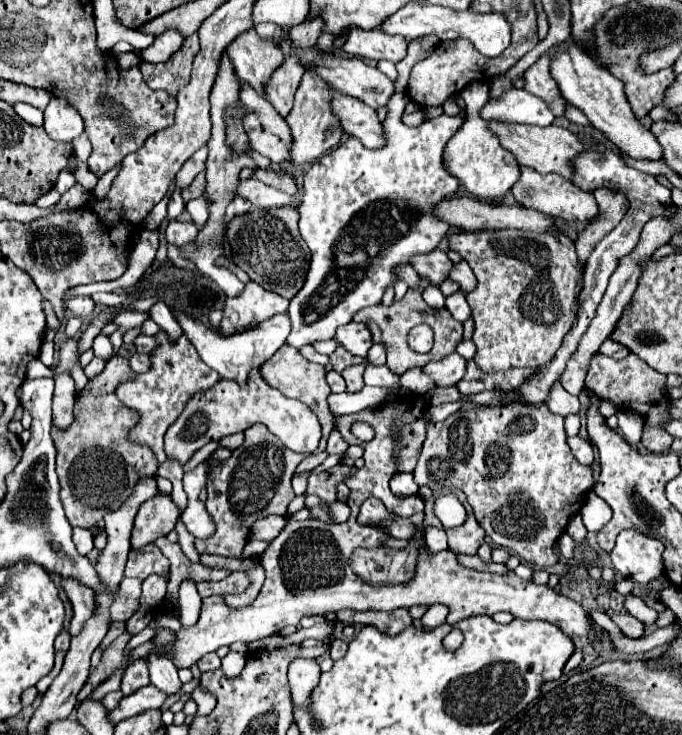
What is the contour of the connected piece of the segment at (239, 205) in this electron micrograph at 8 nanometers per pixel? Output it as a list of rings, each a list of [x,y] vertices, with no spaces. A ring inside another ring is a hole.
[[[233,198],[227,206],[227,214],[225,214],[225,222],[223,222],[223,228],[227,228],[227,222],[231,222],[231,218],[235,218],[237,214],[245,214],[249,210],[249,202],[243,200],[243,198]]]

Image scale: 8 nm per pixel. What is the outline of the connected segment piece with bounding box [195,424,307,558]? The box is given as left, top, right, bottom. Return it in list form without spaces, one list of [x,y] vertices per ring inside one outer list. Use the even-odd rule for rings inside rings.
[[[255,424],[245,430],[245,442],[233,450],[233,456],[217,468],[207,484],[207,512],[215,522],[215,534],[206,540],[195,540],[195,548],[202,554],[207,550],[209,554],[221,554],[231,558],[241,558],[243,548],[249,538],[249,528],[255,520],[281,514],[285,516],[289,502],[293,500],[291,476],[295,468],[307,454],[287,450],[279,438],[275,438],[267,426]]]

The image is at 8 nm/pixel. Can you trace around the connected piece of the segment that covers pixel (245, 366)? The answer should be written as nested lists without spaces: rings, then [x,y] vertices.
[[[175,310],[175,318],[181,324],[187,338],[197,348],[201,360],[209,368],[217,370],[223,380],[233,380],[233,382],[239,382],[241,386],[247,386],[247,378],[253,368],[261,368],[261,364],[267,358],[271,358],[273,352],[277,352],[277,348],[281,348],[285,344],[289,330],[291,330],[291,320],[287,318],[287,314],[277,314],[277,316],[261,322],[257,328],[247,330],[247,332],[239,332],[235,336],[217,336],[215,332],[207,330],[201,322],[185,316],[181,310]]]

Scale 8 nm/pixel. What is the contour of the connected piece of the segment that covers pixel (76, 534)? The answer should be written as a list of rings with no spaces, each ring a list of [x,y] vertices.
[[[75,528],[73,530],[73,542],[81,554],[89,554],[93,550],[93,536],[87,528]]]

